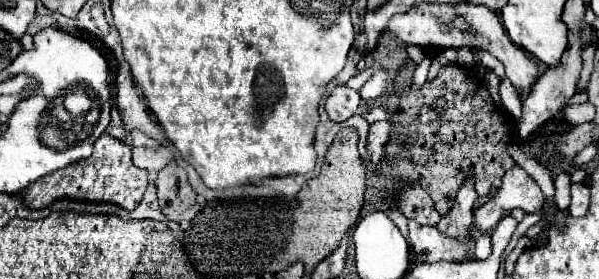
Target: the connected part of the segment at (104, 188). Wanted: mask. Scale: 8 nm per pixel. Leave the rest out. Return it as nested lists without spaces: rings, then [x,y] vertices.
[[[103,134],[95,142],[89,160],[81,160],[77,164],[71,164],[69,168],[63,168],[61,172],[51,172],[49,176],[43,176],[41,180],[21,190],[19,196],[23,198],[25,206],[31,210],[47,208],[55,200],[69,198],[69,200],[83,200],[83,202],[117,204],[131,212],[139,206],[147,184],[149,184],[149,174],[131,162],[131,146],[109,134]]]

